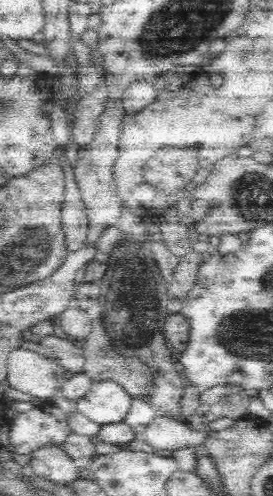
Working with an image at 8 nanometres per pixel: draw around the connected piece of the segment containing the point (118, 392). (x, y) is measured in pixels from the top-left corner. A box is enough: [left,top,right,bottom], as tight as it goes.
[76,381,132,424]

